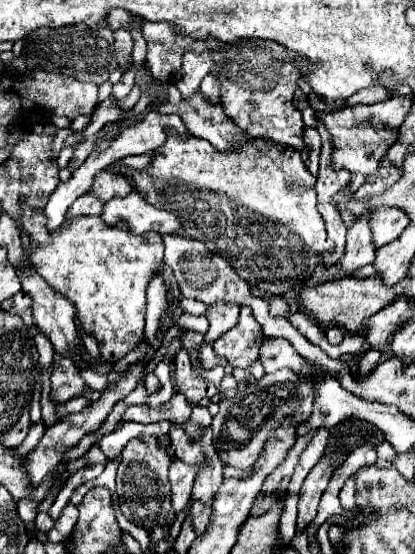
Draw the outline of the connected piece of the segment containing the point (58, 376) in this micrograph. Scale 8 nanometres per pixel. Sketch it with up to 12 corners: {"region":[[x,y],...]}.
{"region":[[54,352],[50,398],[98,400],[84,384],[72,358]]}

